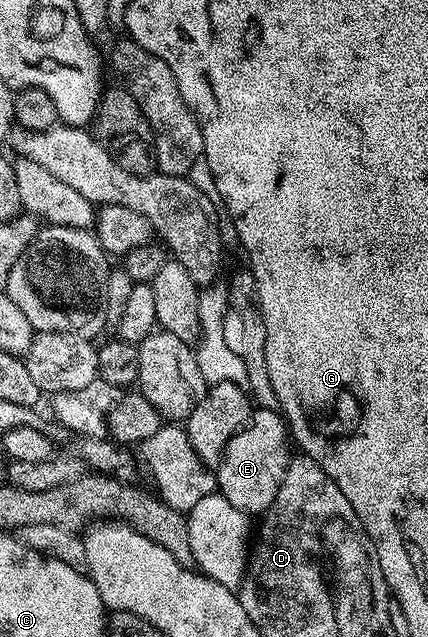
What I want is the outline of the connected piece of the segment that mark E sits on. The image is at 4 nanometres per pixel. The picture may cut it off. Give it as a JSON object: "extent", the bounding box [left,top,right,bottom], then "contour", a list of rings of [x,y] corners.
{"extent":[217,408,289,515],"contour":[[[256,408],[247,424],[234,433],[217,466],[217,489],[233,507],[248,515],[262,515],[277,499],[277,491],[285,479],[289,460],[287,422],[275,409]]]}

